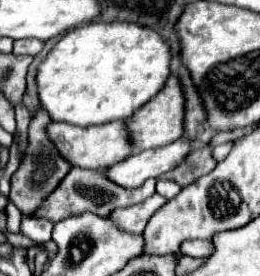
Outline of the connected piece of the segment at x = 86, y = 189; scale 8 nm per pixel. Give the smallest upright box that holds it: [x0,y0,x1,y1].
[35,166,155,222]

